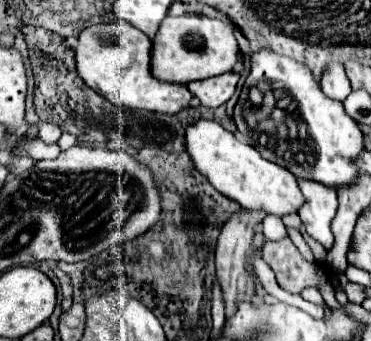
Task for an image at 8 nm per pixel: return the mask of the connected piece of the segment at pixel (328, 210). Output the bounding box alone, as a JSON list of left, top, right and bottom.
[298,179,338,251]

